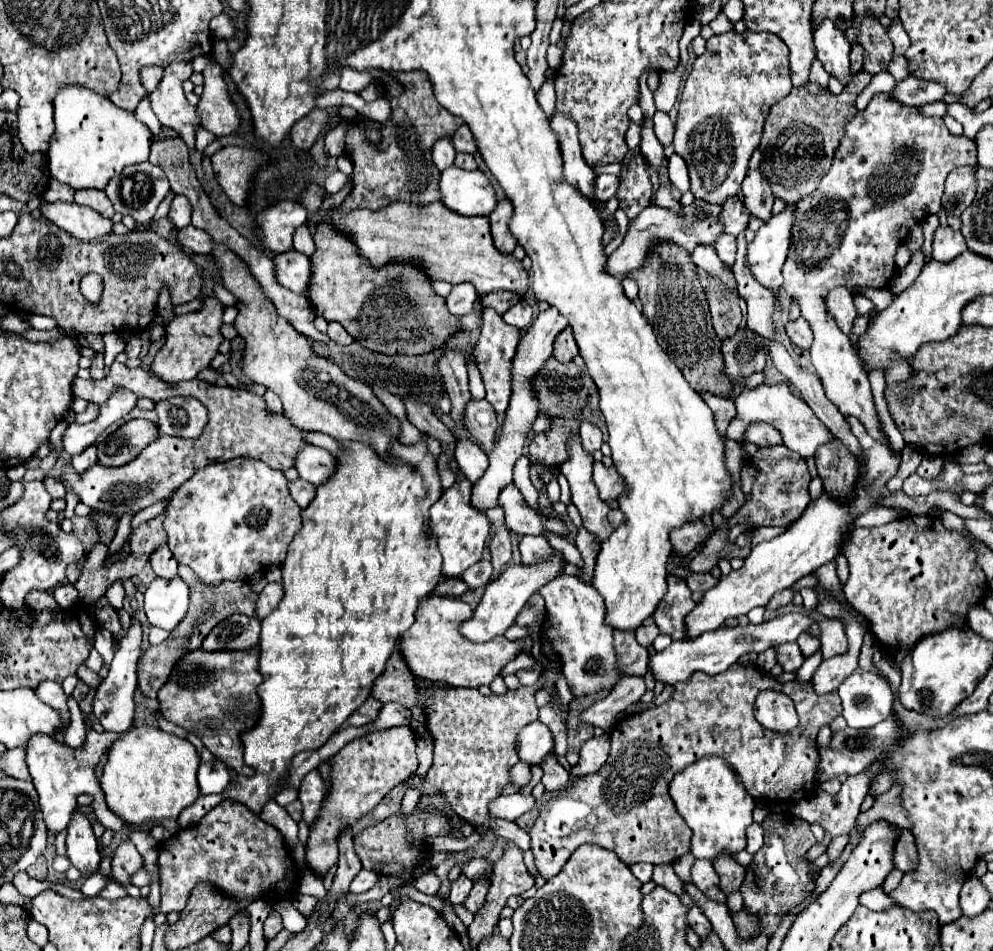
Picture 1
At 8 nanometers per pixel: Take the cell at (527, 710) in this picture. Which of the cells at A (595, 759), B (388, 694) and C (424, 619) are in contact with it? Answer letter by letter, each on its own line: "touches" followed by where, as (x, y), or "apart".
A: apart
B: touches (425, 718)
C: touches (451, 684)

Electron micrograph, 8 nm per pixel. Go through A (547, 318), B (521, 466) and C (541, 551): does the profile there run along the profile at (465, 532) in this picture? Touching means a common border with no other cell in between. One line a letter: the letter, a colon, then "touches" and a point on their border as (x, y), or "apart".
A: touches (470, 501)
B: apart
C: apart

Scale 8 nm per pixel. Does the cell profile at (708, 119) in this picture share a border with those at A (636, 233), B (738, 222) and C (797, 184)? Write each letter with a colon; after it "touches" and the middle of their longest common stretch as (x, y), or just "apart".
A: touches (707, 202)
B: touches (729, 199)
C: touches (768, 113)

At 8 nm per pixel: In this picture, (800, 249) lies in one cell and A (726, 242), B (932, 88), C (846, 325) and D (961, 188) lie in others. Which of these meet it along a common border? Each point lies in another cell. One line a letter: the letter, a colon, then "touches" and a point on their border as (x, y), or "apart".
A: apart
B: touches (900, 103)
C: touches (829, 311)
D: touches (947, 176)

